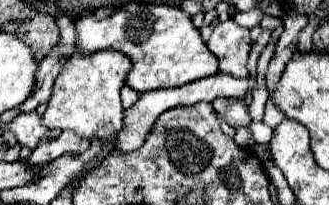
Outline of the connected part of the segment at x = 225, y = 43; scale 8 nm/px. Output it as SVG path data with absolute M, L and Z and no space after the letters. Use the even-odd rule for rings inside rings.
M227 20L215 26L207 48L219 60L219 72L231 74L235 78L247 78L251 44L250 30L237 26L233 20Z

